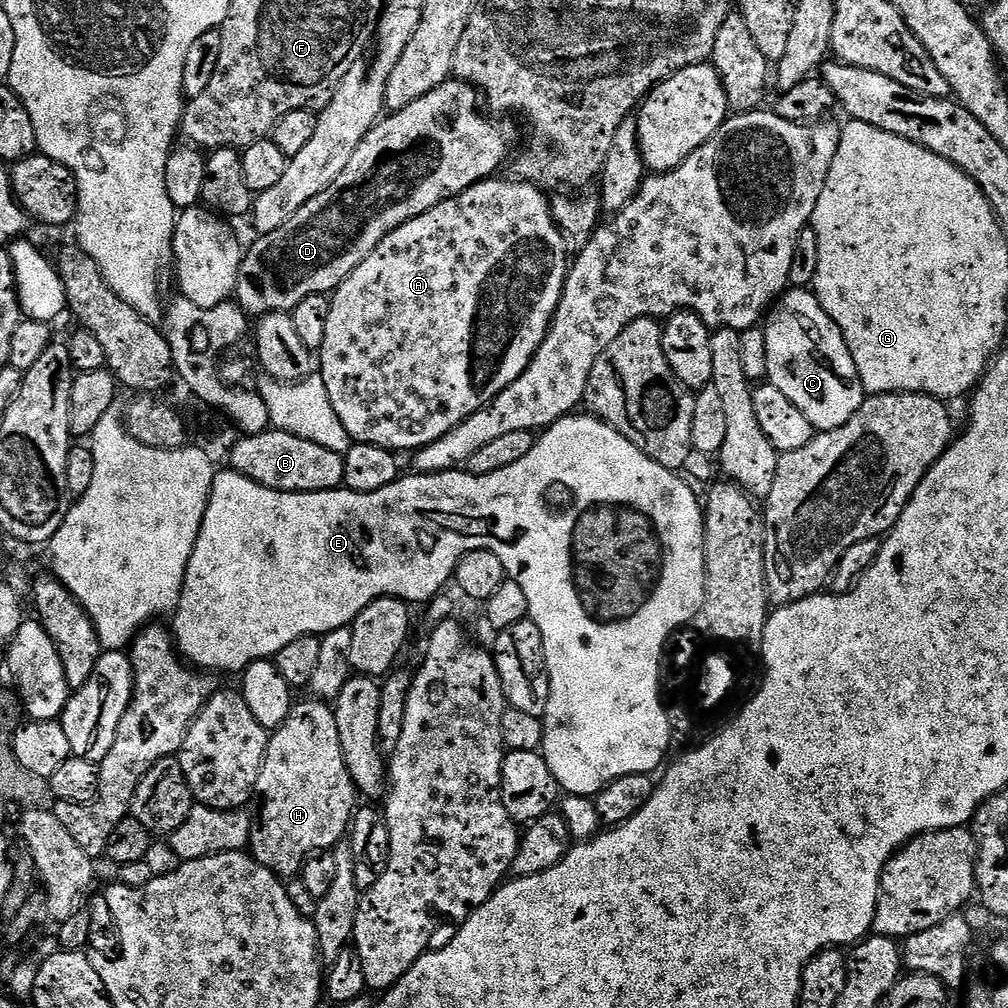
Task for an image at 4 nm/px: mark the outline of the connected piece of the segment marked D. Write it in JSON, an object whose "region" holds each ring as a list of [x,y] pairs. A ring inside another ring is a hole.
{"region":[[[449,78],[442,86],[430,90],[430,94],[422,94],[422,98],[418,98],[418,102],[412,102],[410,106],[377,120],[376,125],[366,134],[366,138],[362,138],[358,150],[354,150],[354,158],[350,158],[346,170],[342,170],[342,174],[338,174],[338,178],[334,178],[334,182],[330,186],[326,186],[326,190],[322,190],[322,194],[310,198],[310,202],[306,202],[306,206],[302,206],[302,210],[298,210],[298,214],[294,214],[282,226],[278,226],[278,230],[263,233],[256,238],[260,240],[254,241],[252,249],[249,247],[243,253],[240,266],[242,275],[234,295],[240,307],[252,318],[268,316],[271,312],[291,313],[292,309],[298,306],[298,302],[302,302],[302,298],[310,298],[316,292],[325,294],[335,292],[336,287],[342,282],[346,282],[346,278],[350,278],[350,274],[354,274],[354,270],[363,260],[370,258],[370,254],[378,246],[378,242],[382,242],[382,238],[386,238],[386,234],[390,234],[394,230],[398,230],[398,226],[418,218],[418,214],[426,214],[426,210],[434,210],[434,206],[438,206],[443,200],[454,198],[465,192],[470,186],[495,177],[499,173],[496,171],[507,162],[508,155],[512,152],[512,143],[516,140],[516,128],[512,124],[499,124],[498,121],[491,120],[491,118],[496,119],[491,115],[483,116],[480,113],[480,104],[482,108],[482,96],[477,89],[467,84],[465,80]]]}

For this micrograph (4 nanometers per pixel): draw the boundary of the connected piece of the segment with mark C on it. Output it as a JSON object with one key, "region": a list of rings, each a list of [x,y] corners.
{"region":[[[793,287],[785,292],[772,305],[762,327],[766,334],[766,360],[768,380],[771,384],[778,386],[778,390],[782,390],[782,394],[786,394],[786,398],[790,398],[790,402],[794,402],[794,406],[798,406],[798,410],[806,414],[817,433],[829,432],[850,422],[850,418],[854,418],[854,414],[865,402],[864,383],[858,374],[858,366],[854,366],[854,358],[844,340],[842,330],[821,306],[815,291]]]}

